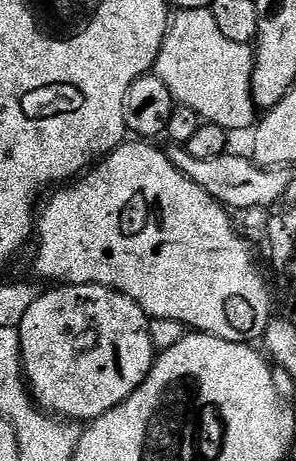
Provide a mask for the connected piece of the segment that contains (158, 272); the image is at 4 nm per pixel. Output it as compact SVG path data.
M127 140L121 146L97 163L89 172L83 173L73 184L63 185L55 189L54 194L41 207L36 218L36 242L38 238L38 255L34 258L34 270L42 278L47 278L50 284L65 284L67 286L106 286L109 290L120 292L128 296L151 319L163 318L164 320L176 320L184 328L200 334L220 336L220 340L232 340L233 342L253 343L261 339L262 333L270 321L275 317L274 298L270 295L270 286L250 251L250 246L234 231L234 222L229 218L227 207L217 202L200 184L188 180L184 172L180 172L170 163L170 157L165 149L159 148L146 140Z

